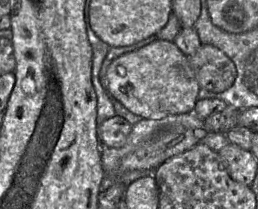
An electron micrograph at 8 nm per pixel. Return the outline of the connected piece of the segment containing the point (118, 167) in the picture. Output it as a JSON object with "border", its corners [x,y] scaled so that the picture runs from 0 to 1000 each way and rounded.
{"border":[[[752,526],[717,545],[655,550],[620,574],[550,569],[512,598],[473,703],[399,703],[388,761],[403,837],[469,837],[516,813],[597,818],[651,761],[764,694],[806,636],[791,574],[775,569]]]}

